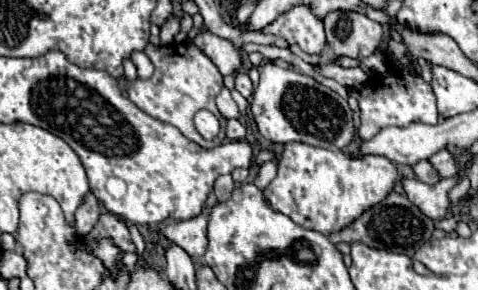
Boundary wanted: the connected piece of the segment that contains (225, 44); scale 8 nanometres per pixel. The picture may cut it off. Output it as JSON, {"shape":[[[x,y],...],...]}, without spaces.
{"shape":[[[199,32],[193,40],[189,40],[193,46],[197,46],[217,68],[223,76],[235,74],[241,68],[241,48],[237,48],[233,42],[223,40],[211,32]]]}

